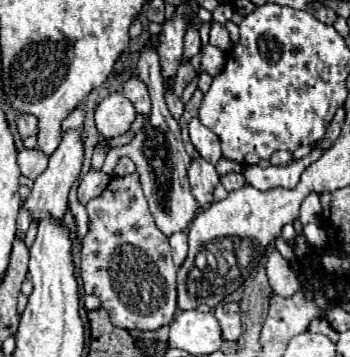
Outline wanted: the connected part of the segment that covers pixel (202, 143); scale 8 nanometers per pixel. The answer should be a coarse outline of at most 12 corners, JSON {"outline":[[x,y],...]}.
{"outline":[[191,119],[189,135],[201,157],[221,159],[219,137]]}

